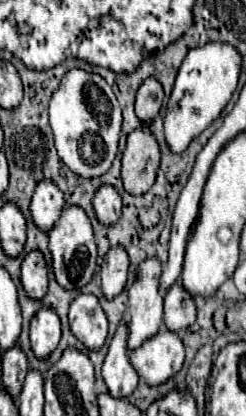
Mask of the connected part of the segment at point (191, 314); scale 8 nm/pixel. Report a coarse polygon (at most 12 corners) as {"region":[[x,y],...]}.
{"region":[[175,283],[165,295],[167,329],[187,329],[197,317],[193,297]]}

